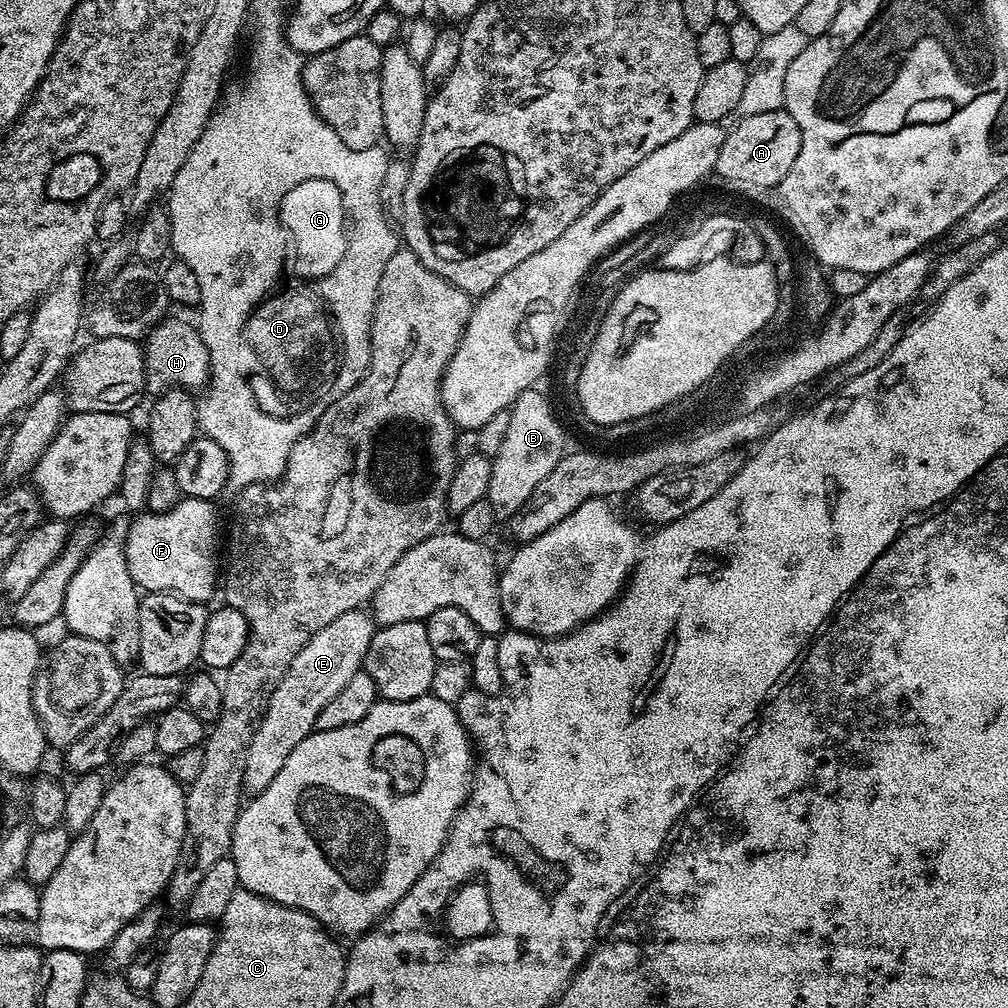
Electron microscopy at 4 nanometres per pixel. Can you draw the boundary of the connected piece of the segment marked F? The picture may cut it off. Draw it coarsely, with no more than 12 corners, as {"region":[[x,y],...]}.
{"region":[[213,501],[144,512],[124,542],[139,589],[209,603],[222,532]]}

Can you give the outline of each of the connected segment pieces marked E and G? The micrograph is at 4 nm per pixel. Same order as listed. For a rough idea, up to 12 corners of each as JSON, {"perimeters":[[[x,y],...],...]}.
{"perimeters":[[[355,608],[294,654],[248,747],[259,794],[361,671],[377,627]],[[328,179],[294,186],[280,222],[302,278],[324,279],[348,248],[346,205]]]}

